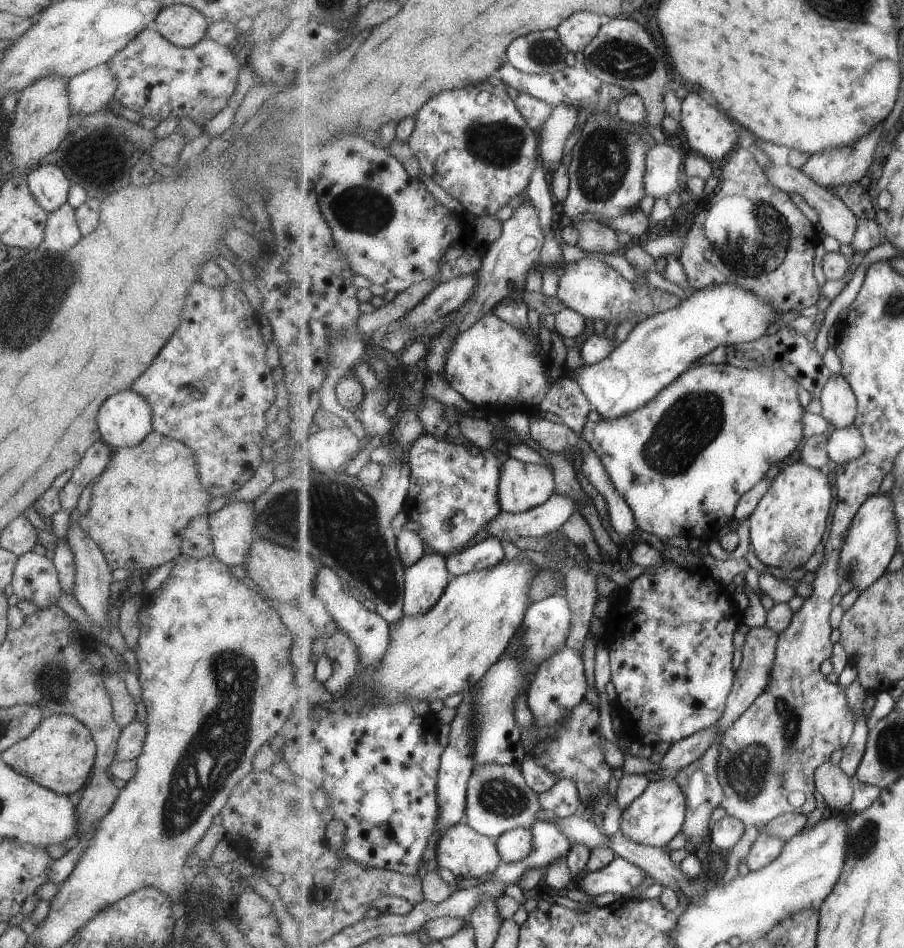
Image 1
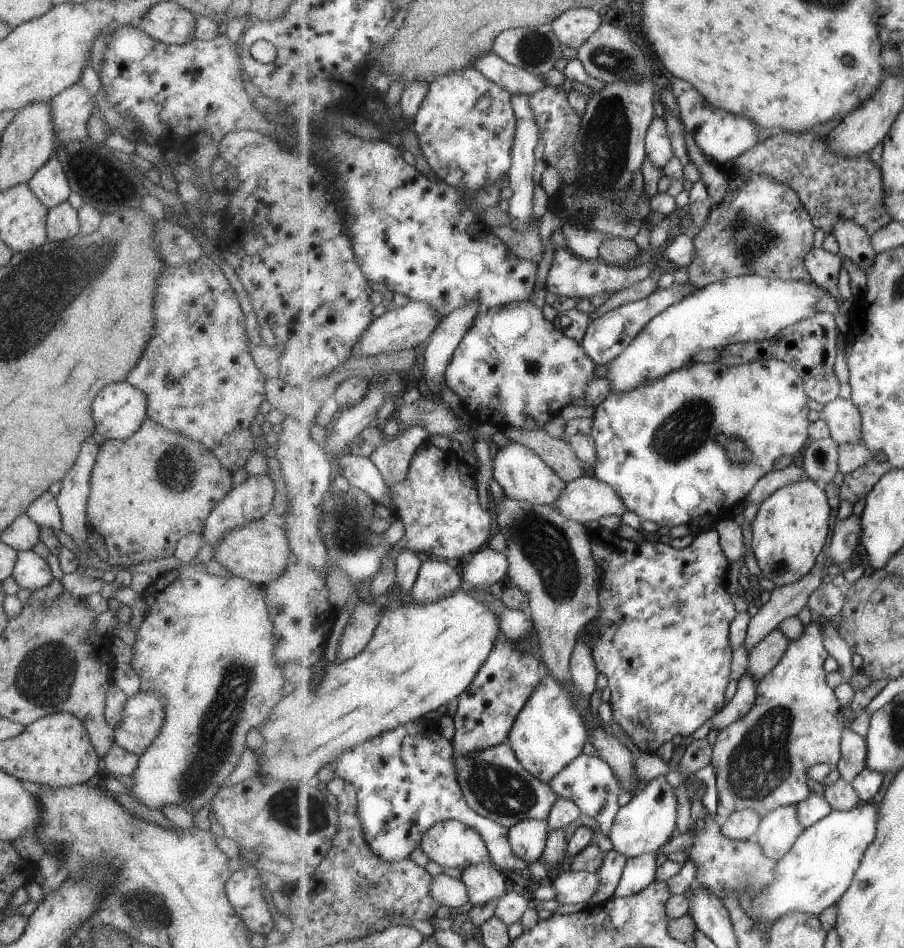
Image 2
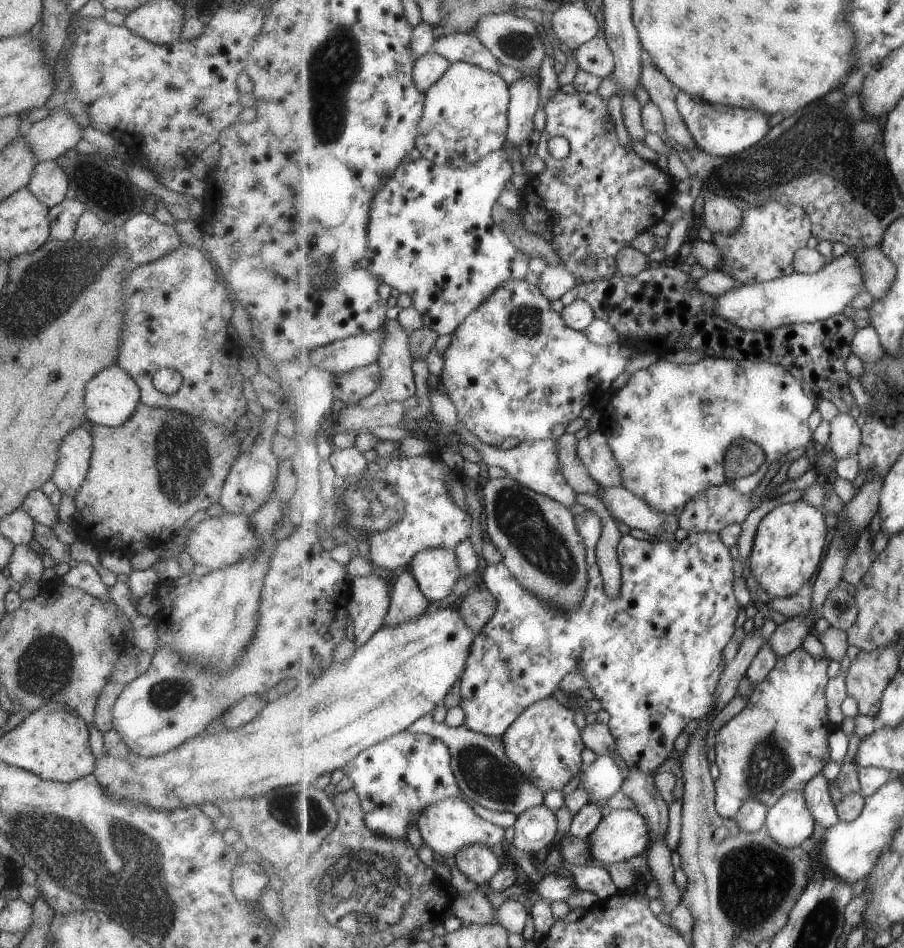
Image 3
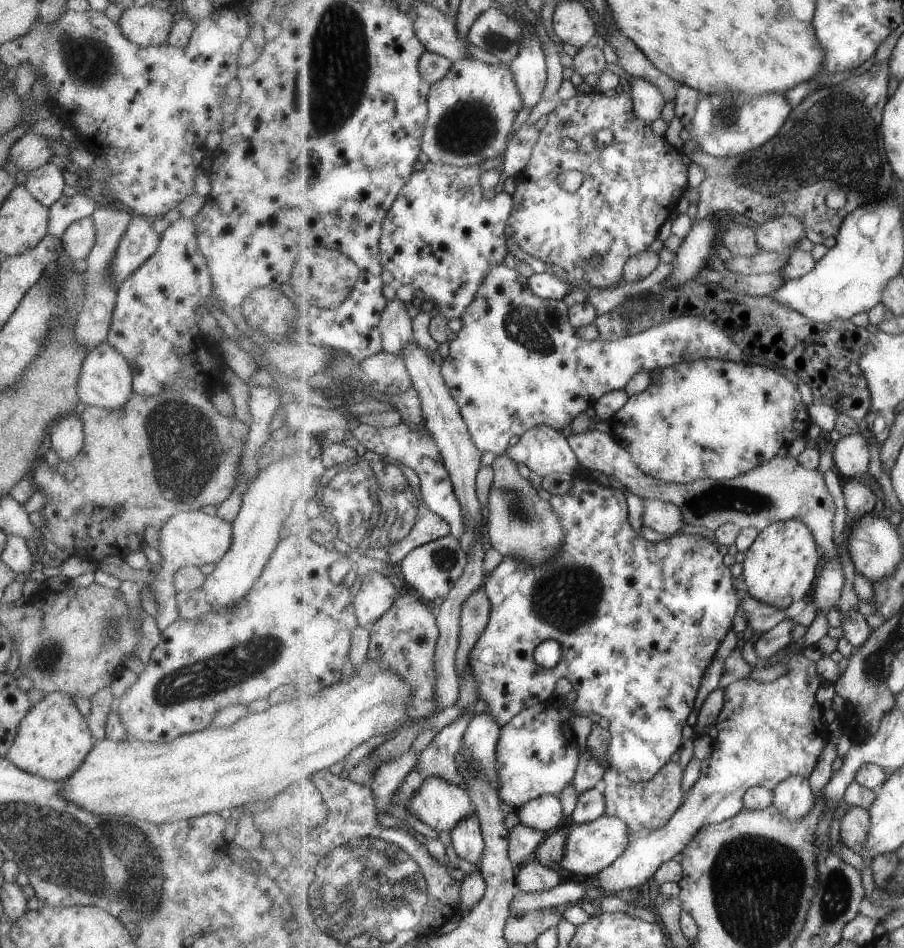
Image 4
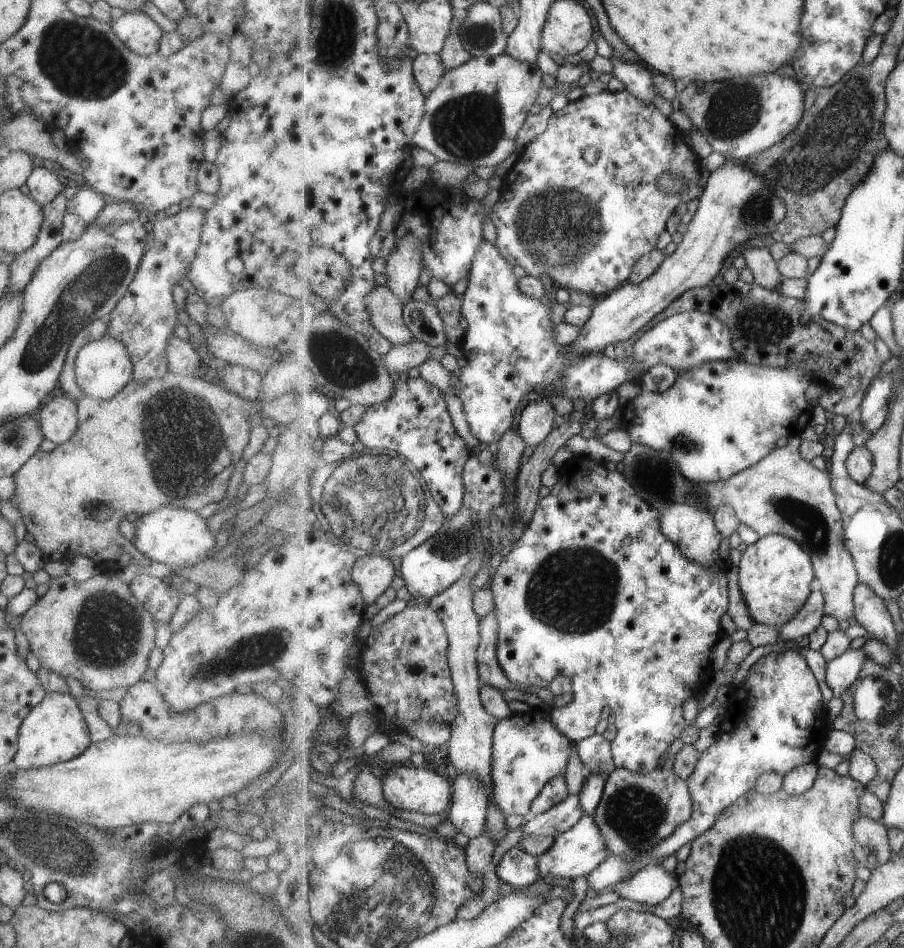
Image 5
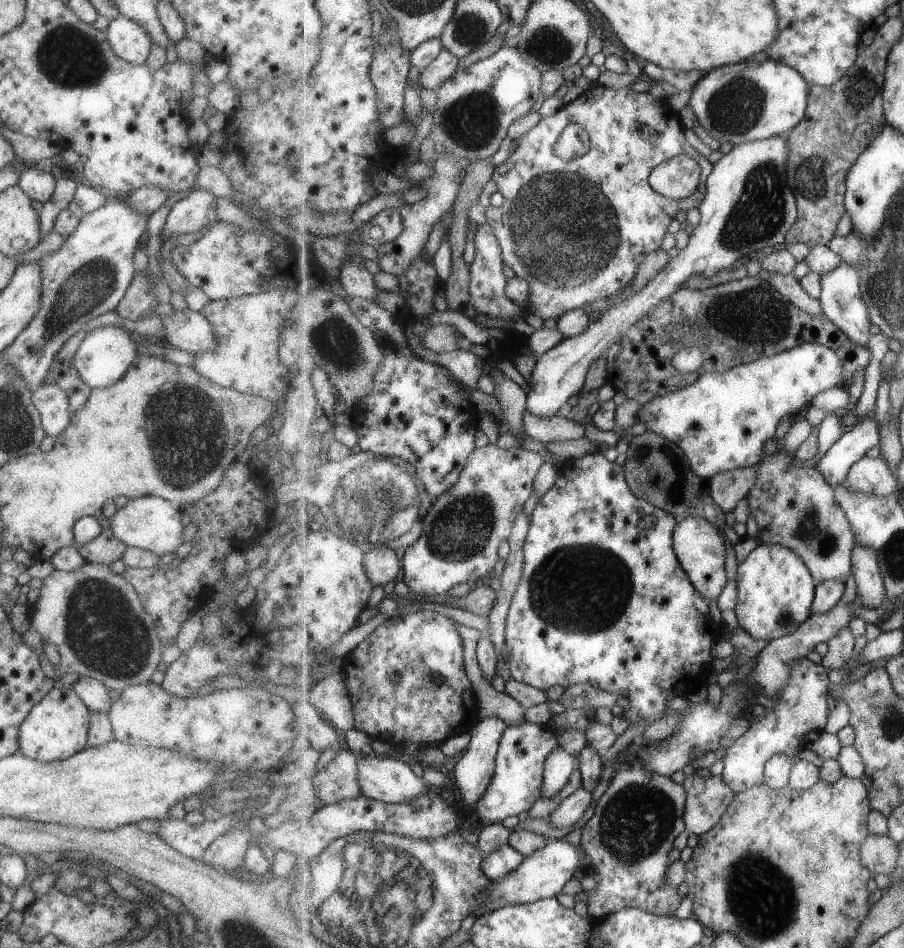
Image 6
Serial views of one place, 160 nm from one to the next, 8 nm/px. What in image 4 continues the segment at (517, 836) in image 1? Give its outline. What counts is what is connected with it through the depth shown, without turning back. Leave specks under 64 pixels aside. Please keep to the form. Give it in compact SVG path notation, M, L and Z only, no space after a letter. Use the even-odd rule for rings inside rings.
M556 794L538 796L517 812L521 823L548 835L567 822L561 797Z

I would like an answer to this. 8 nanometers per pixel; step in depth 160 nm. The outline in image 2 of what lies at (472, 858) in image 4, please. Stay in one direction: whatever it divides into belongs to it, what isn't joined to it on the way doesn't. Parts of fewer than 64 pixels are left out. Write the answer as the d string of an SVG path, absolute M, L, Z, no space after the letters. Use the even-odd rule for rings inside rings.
M477 863L459 872L462 881L468 886L472 906L501 900L507 890L504 873L494 863Z

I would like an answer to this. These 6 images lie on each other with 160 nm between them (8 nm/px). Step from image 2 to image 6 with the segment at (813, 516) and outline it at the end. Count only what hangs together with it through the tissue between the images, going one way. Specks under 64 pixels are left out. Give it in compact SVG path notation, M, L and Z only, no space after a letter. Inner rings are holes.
M765 542L753 549L737 569L739 604L737 609L740 626L755 638L768 640L785 637L797 630L812 614L818 581L806 562L790 548L768 545Z

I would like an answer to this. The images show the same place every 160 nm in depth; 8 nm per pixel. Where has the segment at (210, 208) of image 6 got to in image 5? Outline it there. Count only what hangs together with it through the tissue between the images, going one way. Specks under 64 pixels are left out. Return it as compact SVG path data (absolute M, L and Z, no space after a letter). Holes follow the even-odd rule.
M189 206L176 214L157 218L152 227L153 244L143 253L125 294L106 317L108 321L106 333L123 343L132 362L132 377L138 381L145 382L160 377L167 370L164 348L167 337L173 333L173 326L177 324L175 320L175 310L177 308L171 299L170 288L172 284L177 284L179 278L186 278L186 268L200 243L204 212L203 209Z

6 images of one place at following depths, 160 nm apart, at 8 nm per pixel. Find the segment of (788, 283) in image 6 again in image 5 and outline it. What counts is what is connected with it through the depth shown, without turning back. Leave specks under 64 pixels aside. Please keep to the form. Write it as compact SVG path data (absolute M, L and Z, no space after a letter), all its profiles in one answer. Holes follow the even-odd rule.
M769 247L743 251L743 258L754 275L755 282L768 289L777 291L780 281L784 279L778 267L778 260L773 258Z

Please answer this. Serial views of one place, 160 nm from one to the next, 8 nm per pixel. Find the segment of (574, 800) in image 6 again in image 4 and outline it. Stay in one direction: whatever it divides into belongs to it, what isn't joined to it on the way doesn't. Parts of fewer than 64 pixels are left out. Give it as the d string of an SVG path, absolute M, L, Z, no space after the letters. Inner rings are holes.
M526 824L514 826L509 835L509 850L515 868L528 858L534 858L538 846L544 841L546 832L532 829Z

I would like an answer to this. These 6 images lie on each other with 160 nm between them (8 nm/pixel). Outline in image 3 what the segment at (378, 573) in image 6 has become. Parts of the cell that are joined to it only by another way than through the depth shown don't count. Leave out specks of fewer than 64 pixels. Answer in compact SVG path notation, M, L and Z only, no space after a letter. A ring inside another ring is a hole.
M375 575L352 578L350 616L355 630L355 646L362 647L384 626L392 603L387 578Z

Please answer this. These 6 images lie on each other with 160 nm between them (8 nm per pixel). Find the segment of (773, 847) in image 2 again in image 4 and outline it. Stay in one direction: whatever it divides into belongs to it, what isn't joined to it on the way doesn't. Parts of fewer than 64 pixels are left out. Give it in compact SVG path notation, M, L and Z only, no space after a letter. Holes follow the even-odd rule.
M794 774L782 780L774 793L774 802L778 809L791 820L807 816L816 799L810 776L802 774Z

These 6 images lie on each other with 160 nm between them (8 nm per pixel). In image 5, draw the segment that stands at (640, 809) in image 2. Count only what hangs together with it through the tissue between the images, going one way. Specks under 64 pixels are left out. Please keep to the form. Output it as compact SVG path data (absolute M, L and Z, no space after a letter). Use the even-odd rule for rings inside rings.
M585 814L572 829L556 837L553 846L538 858L540 878L545 878L548 875L569 878L572 881L579 876L586 877L609 855L611 854L608 851L606 839L600 826L595 822L593 814Z

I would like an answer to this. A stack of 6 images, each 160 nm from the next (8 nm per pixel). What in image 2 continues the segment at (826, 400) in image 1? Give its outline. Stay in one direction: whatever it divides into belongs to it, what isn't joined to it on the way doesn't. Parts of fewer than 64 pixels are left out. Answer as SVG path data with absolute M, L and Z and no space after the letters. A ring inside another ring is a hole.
M837 397L824 405L821 417L830 424L832 437L839 443L862 440L862 414L852 399Z

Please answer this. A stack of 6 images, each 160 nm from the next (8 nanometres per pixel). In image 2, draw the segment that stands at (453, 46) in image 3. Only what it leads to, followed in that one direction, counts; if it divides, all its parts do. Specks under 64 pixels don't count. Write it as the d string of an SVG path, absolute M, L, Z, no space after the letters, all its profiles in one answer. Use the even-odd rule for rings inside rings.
M489 52L473 62L473 68L477 68L495 84L499 84L512 95L521 93L532 95L541 90L546 84L543 75L536 75L525 69L513 66L499 58L495 52Z

